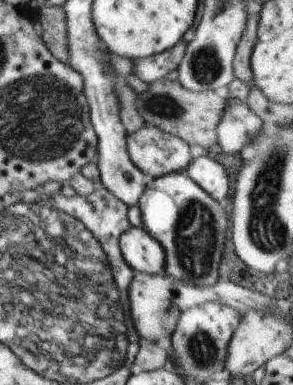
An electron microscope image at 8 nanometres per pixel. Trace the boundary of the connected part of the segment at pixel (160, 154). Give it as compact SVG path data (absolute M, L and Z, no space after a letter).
M147 124L128 133L126 145L133 164L154 179L185 171L197 152L182 138Z

